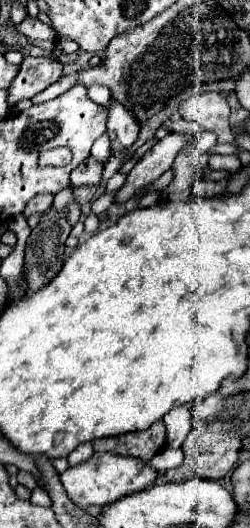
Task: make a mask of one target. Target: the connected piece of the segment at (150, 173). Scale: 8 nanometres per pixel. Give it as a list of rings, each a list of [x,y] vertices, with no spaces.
[[[169,133],[153,149],[149,149],[143,155],[143,159],[133,167],[133,171],[129,173],[129,179],[127,179],[125,187],[121,187],[121,191],[117,193],[117,201],[119,203],[127,201],[139,189],[143,189],[145,185],[155,181],[161,173],[171,169],[173,159],[183,149],[183,145],[187,143],[187,137],[189,135],[183,135],[183,133]]]

